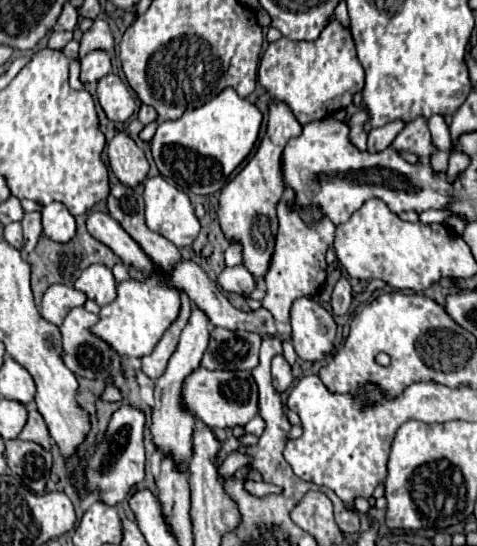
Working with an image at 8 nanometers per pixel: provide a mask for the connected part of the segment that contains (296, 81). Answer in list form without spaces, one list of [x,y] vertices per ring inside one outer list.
[[[330,18],[322,34],[312,42],[290,38],[272,42],[260,60],[258,78],[272,98],[290,106],[300,124],[322,120],[336,110],[346,108],[352,102],[352,96],[364,88],[364,70],[356,58],[352,32],[336,18]]]

